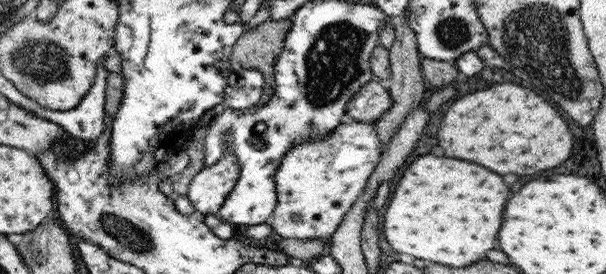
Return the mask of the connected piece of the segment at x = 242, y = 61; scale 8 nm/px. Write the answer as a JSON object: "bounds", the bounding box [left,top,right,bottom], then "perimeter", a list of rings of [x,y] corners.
{"bounds":[231,16,291,108],"perimeter":[[[291,16],[284,20],[261,23],[242,34],[231,52],[233,71],[260,70],[264,74],[264,93],[255,104],[256,108],[264,106],[274,94],[274,64],[284,48],[284,38],[291,26]]]}

